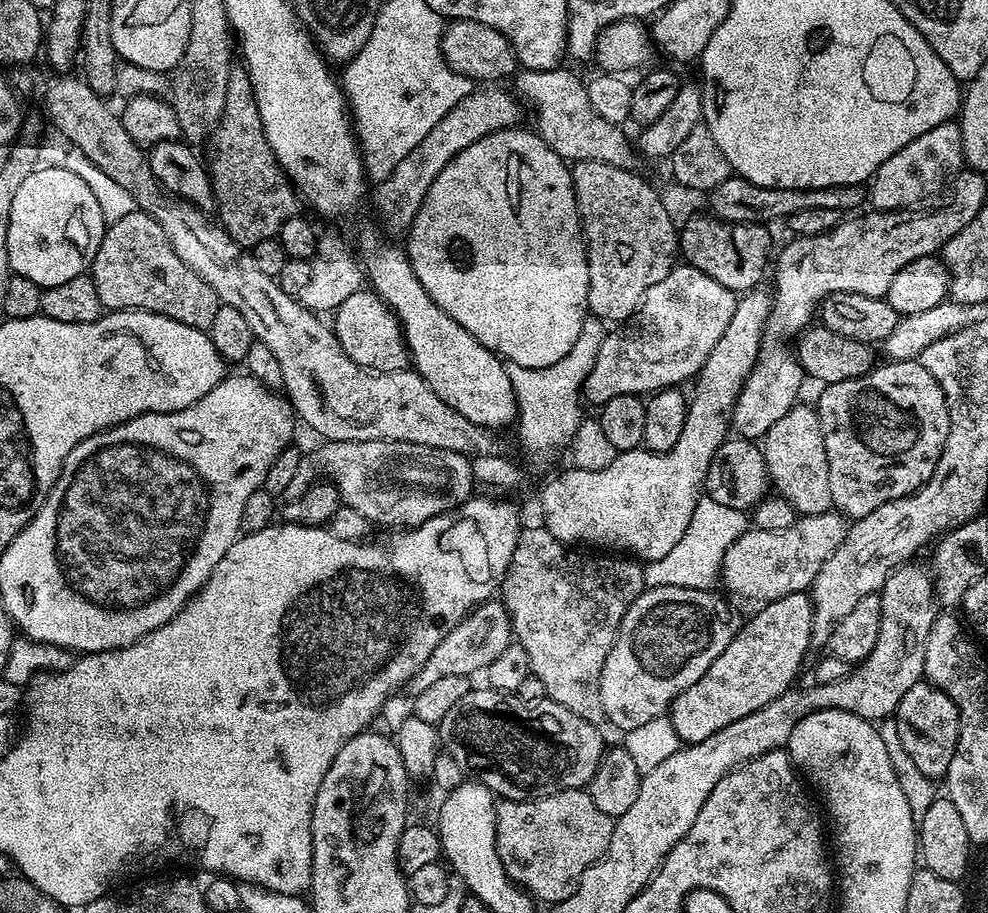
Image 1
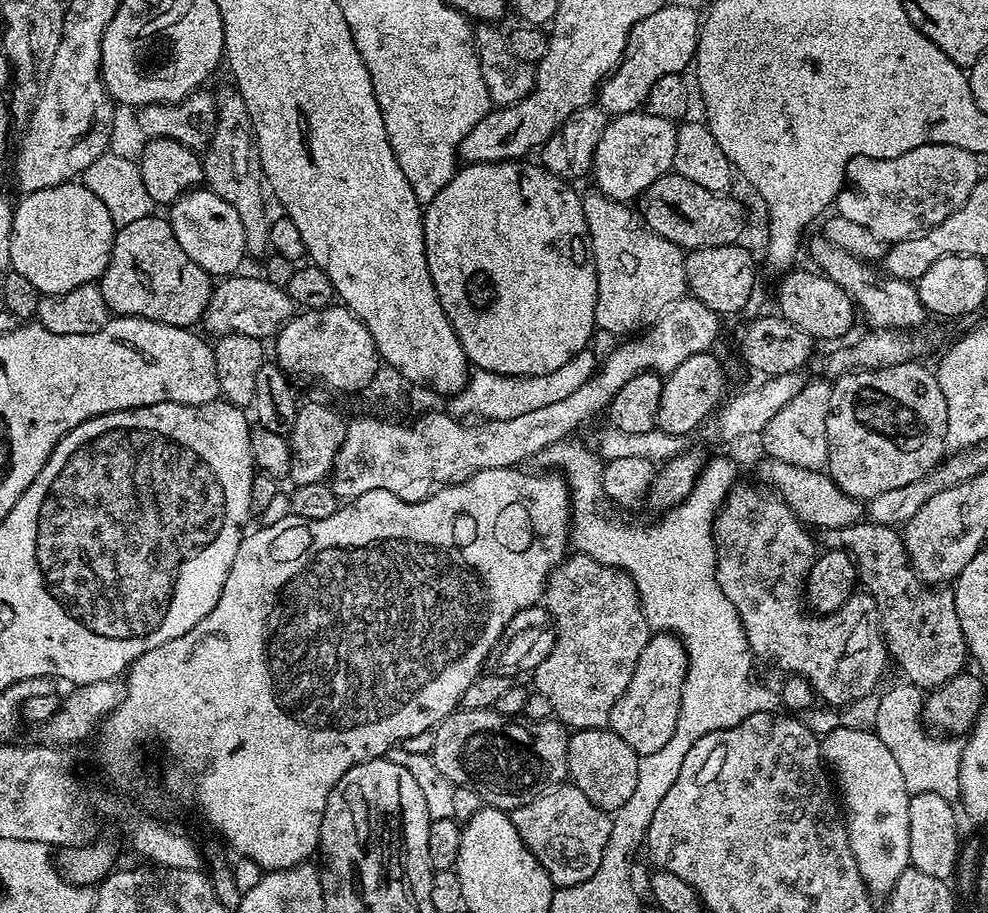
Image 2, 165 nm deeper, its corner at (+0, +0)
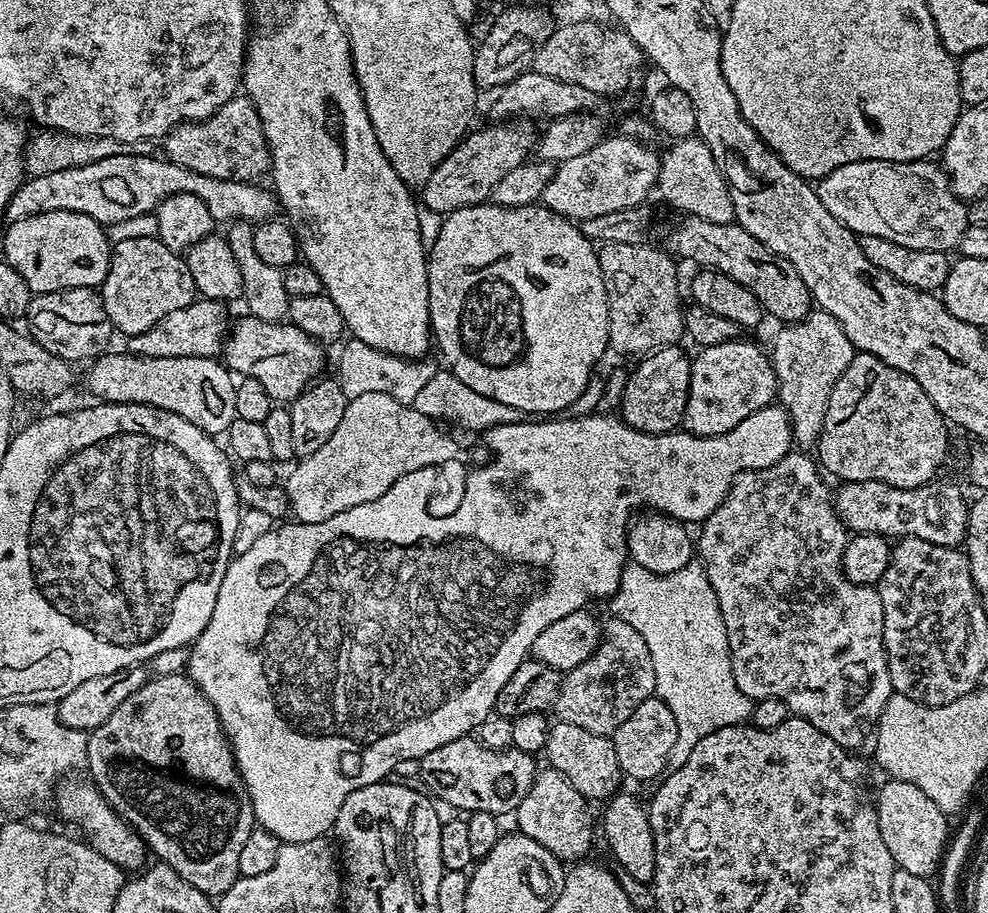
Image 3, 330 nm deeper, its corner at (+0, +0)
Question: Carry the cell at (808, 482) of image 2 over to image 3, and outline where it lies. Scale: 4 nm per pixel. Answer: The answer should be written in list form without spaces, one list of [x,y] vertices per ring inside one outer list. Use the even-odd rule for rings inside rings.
[[[849,480],[841,483],[839,485],[840,489],[835,489],[834,507],[849,533],[859,534],[865,532],[866,534],[878,534],[889,538],[913,536],[914,538],[922,538],[926,542],[934,542],[938,546],[955,548],[963,545],[968,535],[970,504],[967,499],[964,501],[964,496],[960,493],[958,485],[936,483],[929,482],[913,488],[899,488],[877,480]]]

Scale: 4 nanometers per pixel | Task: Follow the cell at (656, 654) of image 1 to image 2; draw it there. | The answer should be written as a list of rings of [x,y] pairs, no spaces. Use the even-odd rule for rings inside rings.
[[[671,634],[649,635],[646,646],[638,658],[638,666],[634,666],[634,676],[630,678],[630,684],[626,686],[624,693],[614,702],[608,719],[608,728],[631,746],[639,757],[658,754],[658,750],[662,750],[662,746],[666,746],[666,742],[670,742],[678,722],[680,695],[687,673],[688,653],[684,650],[681,637]]]

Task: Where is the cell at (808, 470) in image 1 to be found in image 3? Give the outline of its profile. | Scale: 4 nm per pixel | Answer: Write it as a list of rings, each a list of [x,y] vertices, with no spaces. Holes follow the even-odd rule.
[[[813,310],[808,317],[793,324],[784,324],[770,347],[772,369],[776,375],[776,394],[781,408],[788,411],[792,439],[801,449],[819,445],[826,422],[830,394],[842,378],[842,370],[850,366],[854,349],[846,330],[829,314]]]

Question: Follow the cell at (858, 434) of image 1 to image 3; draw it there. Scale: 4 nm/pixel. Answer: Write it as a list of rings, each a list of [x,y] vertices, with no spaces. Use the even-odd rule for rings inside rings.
[[[857,351],[850,366],[842,370],[842,378],[838,378],[830,394],[826,422],[818,445],[818,460],[823,471],[837,476],[840,482],[877,480],[899,488],[922,486],[935,477],[932,475],[939,470],[948,452],[948,428],[949,421],[944,419],[934,402],[930,402],[926,390],[922,390],[910,374],[882,362],[874,354]]]

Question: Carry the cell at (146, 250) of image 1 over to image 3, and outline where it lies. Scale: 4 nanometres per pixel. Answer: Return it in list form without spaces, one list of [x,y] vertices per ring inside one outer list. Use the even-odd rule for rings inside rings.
[[[138,237],[112,244],[112,260],[108,273],[98,291],[106,306],[113,329],[125,332],[125,337],[140,336],[150,326],[162,322],[166,314],[182,310],[197,299],[194,278],[190,278],[187,259],[181,253],[171,252],[159,238]]]

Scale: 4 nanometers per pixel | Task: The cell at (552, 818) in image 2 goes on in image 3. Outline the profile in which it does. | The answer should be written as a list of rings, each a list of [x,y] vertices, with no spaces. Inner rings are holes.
[[[551,766],[537,771],[526,798],[517,806],[514,819],[518,832],[529,836],[557,857],[561,862],[580,862],[592,848],[592,816],[588,813],[589,801],[574,790],[563,776]]]

